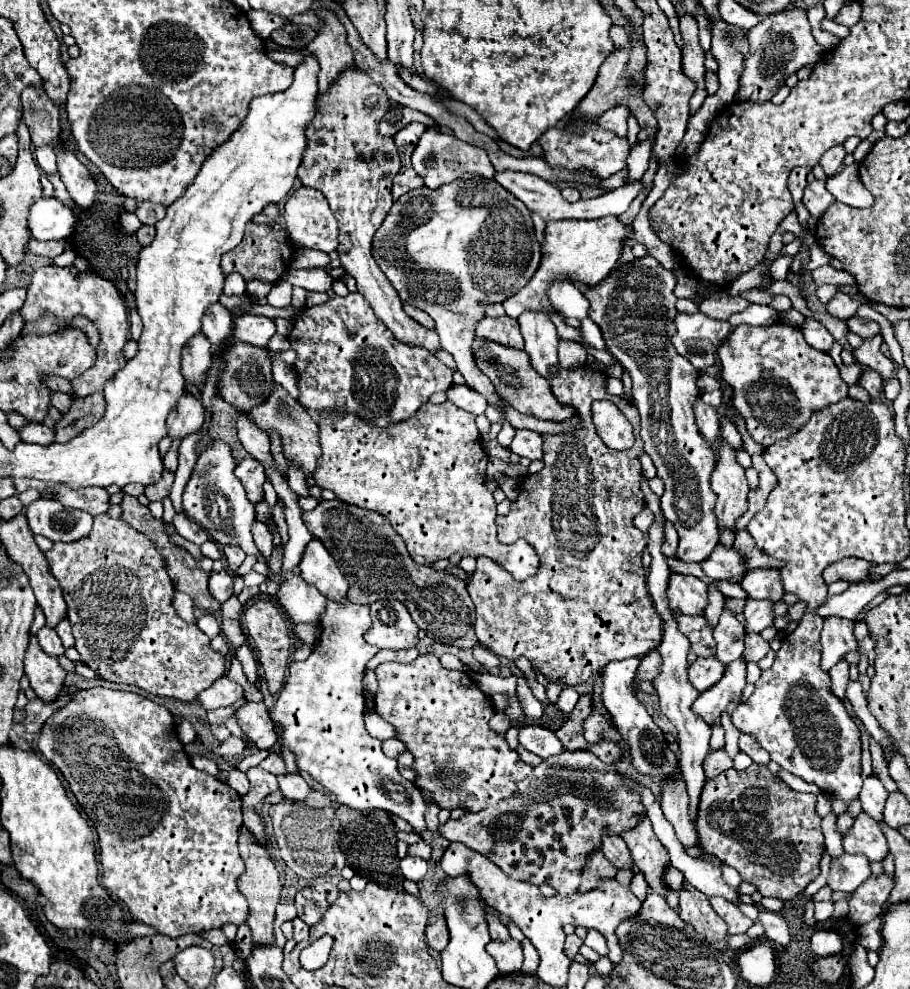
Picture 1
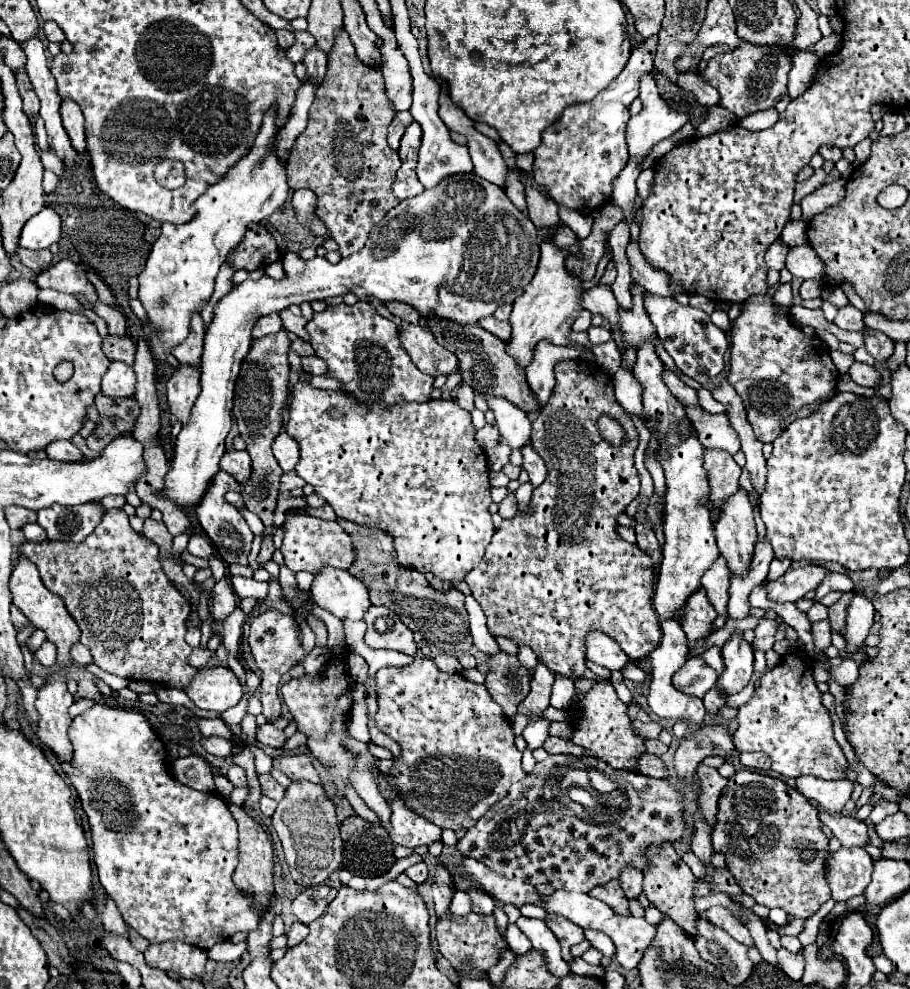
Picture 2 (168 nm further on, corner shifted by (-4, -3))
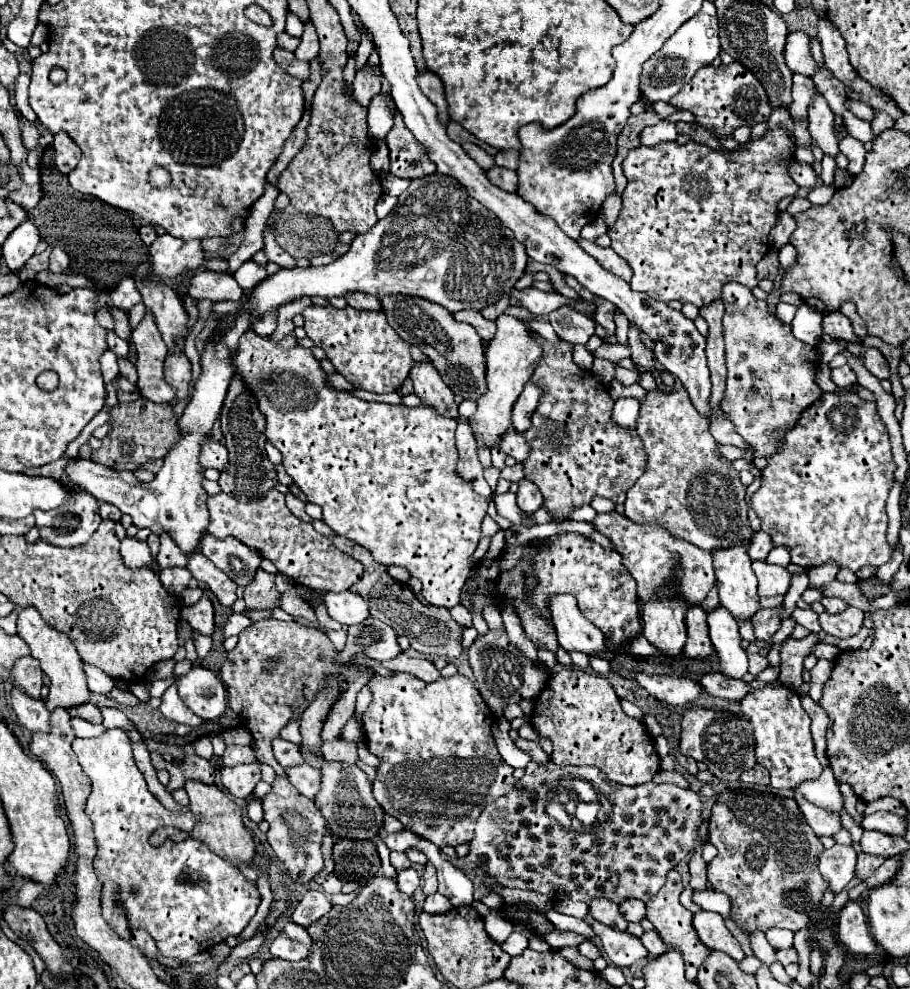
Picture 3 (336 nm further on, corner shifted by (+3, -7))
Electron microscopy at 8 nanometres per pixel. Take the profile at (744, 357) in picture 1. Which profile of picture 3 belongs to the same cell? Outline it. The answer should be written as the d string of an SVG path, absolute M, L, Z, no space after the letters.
M737 282L725 284L723 302L727 390L721 408L741 438L753 446L755 456L767 456L777 450L777 434L773 430L795 422L823 394L815 382L819 352L797 340L791 326L771 314L767 302L757 300L749 288Z

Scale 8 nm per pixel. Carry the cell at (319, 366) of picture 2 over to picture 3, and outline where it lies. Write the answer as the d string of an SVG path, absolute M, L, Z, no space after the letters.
M333 372L333 374L327 374L327 382L337 388L337 390L353 390L353 386L339 374L339 372Z

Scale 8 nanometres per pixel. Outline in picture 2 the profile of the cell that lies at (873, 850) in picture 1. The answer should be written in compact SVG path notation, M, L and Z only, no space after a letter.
M820 812L820 820L824 822L824 826L828 826L832 830L832 834L842 842L842 846L846 848L854 848L860 846L864 848L864 844L868 842L868 828L864 822L856 820L854 816L848 814L830 814L830 812Z

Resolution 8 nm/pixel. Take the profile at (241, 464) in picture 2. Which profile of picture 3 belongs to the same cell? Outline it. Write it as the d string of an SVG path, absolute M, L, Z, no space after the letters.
M207 440L205 448L201 450L201 464L203 468L215 468L215 470L225 470L229 464L229 452L225 446L221 446L219 442Z

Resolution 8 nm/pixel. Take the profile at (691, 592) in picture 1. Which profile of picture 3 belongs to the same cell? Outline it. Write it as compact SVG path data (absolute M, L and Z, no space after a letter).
M689 606L685 624L687 624L687 642L685 642L683 654L689 658L709 656L713 652L713 644L709 640L707 612L701 606Z

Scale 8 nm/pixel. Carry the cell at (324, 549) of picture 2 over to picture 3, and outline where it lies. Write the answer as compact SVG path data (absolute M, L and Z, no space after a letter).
M271 490L261 500L249 504L237 502L221 492L217 496L209 496L207 508L211 512L211 522L207 528L209 532L213 532L217 538L235 536L249 548L261 552L263 558L269 558L277 570L289 576L295 584L309 586L317 592L341 592L361 578L361 562L337 550L331 540L321 536L309 522L303 522L289 512L285 496L277 490Z

